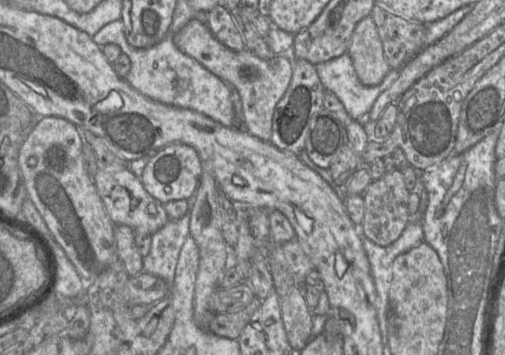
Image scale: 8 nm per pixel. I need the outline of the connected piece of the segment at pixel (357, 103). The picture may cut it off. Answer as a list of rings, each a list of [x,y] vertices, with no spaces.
[[[347,52],[314,66],[325,89],[333,92],[348,114],[359,122],[368,115],[378,96],[388,89],[400,74],[399,69],[390,68],[381,83],[366,86],[360,82]]]

